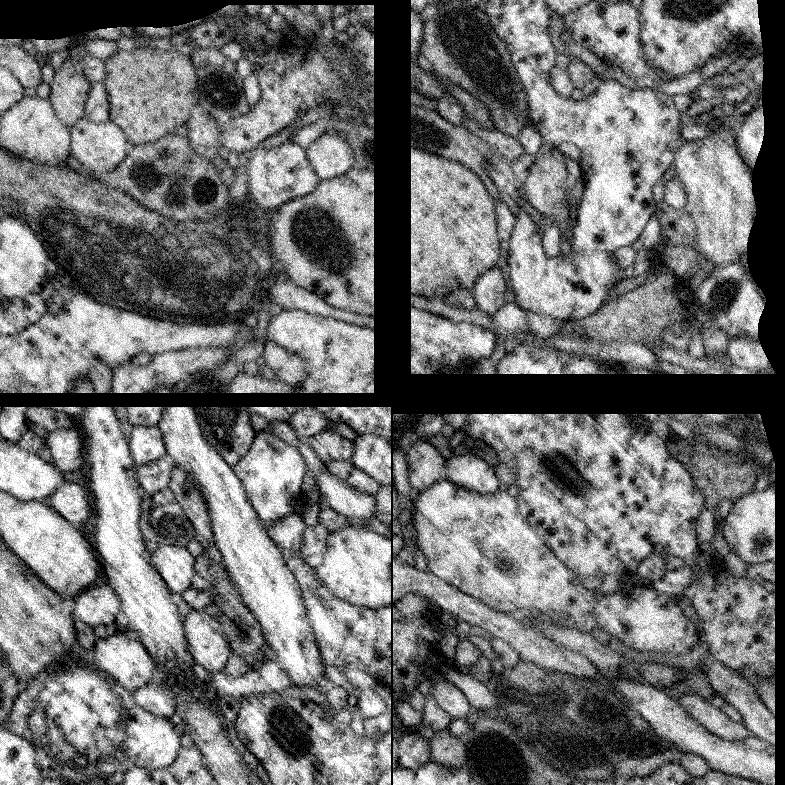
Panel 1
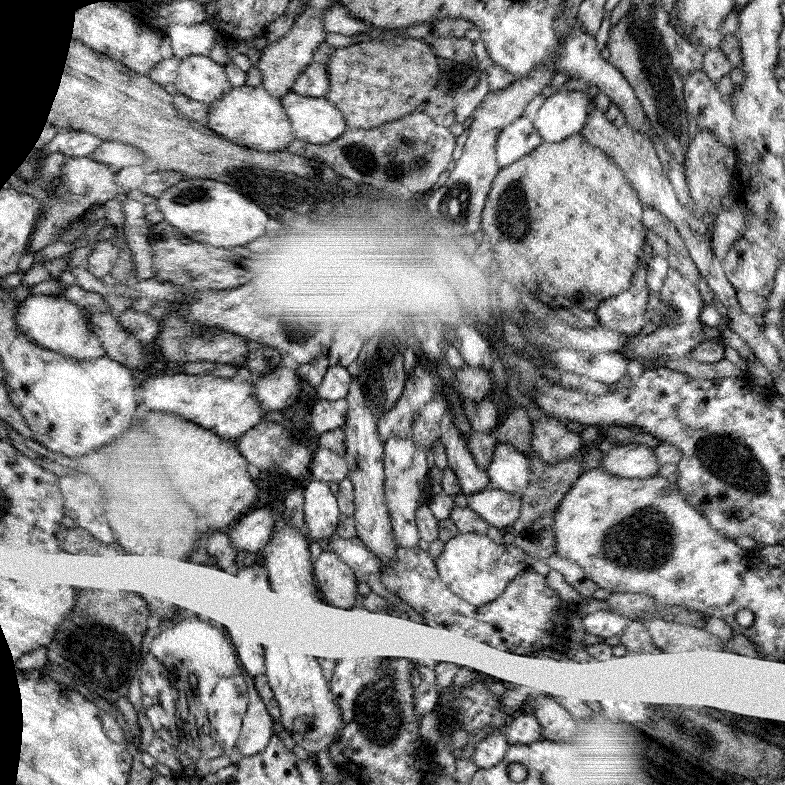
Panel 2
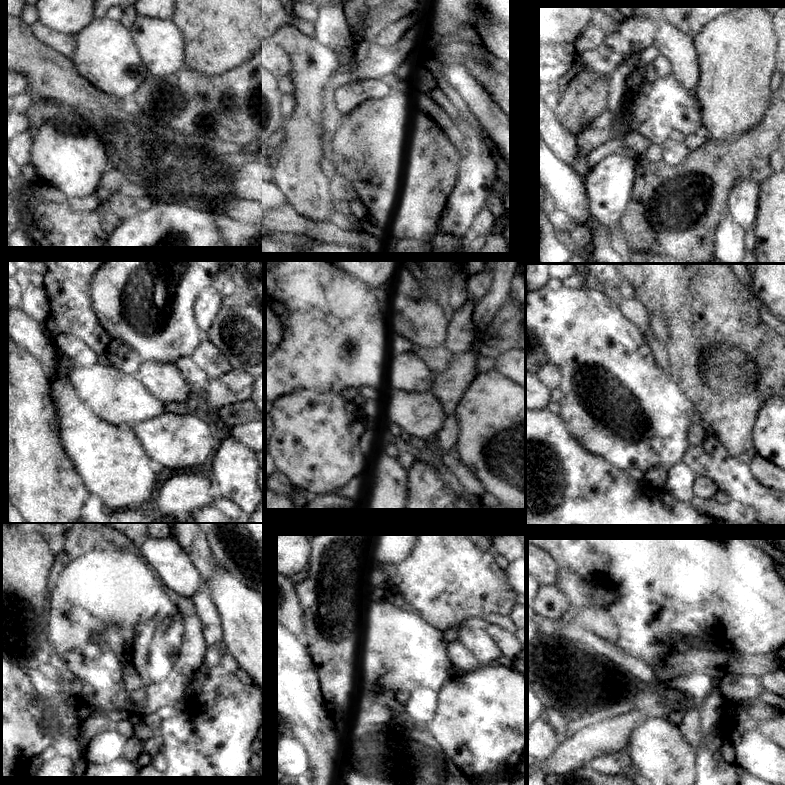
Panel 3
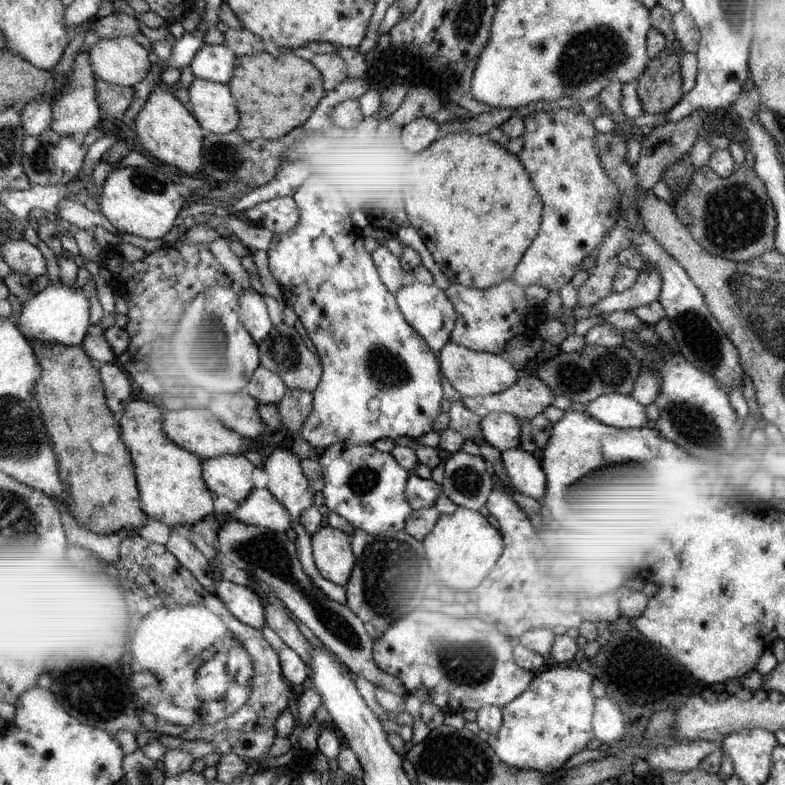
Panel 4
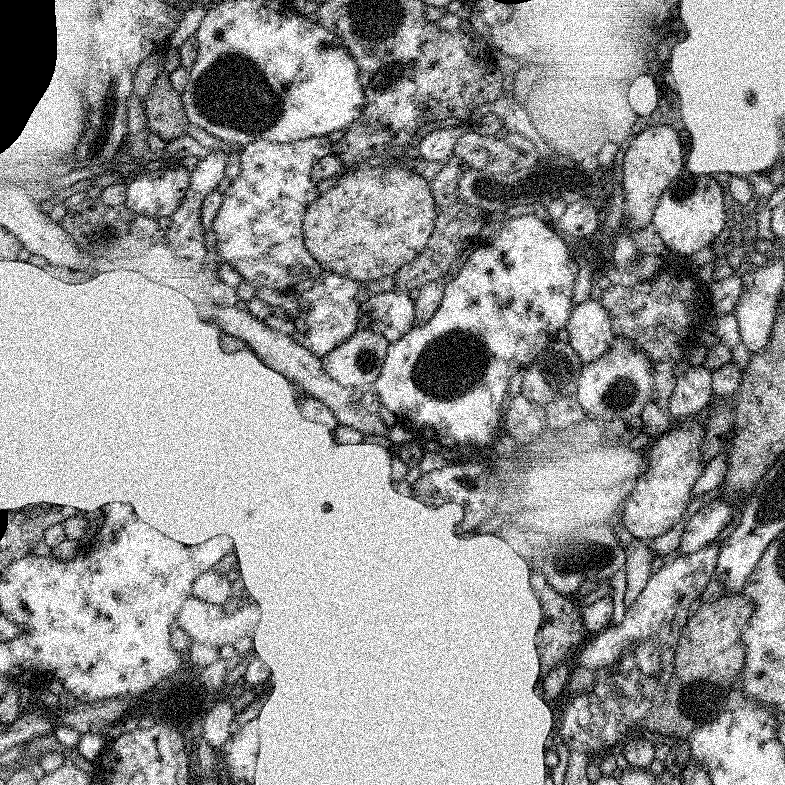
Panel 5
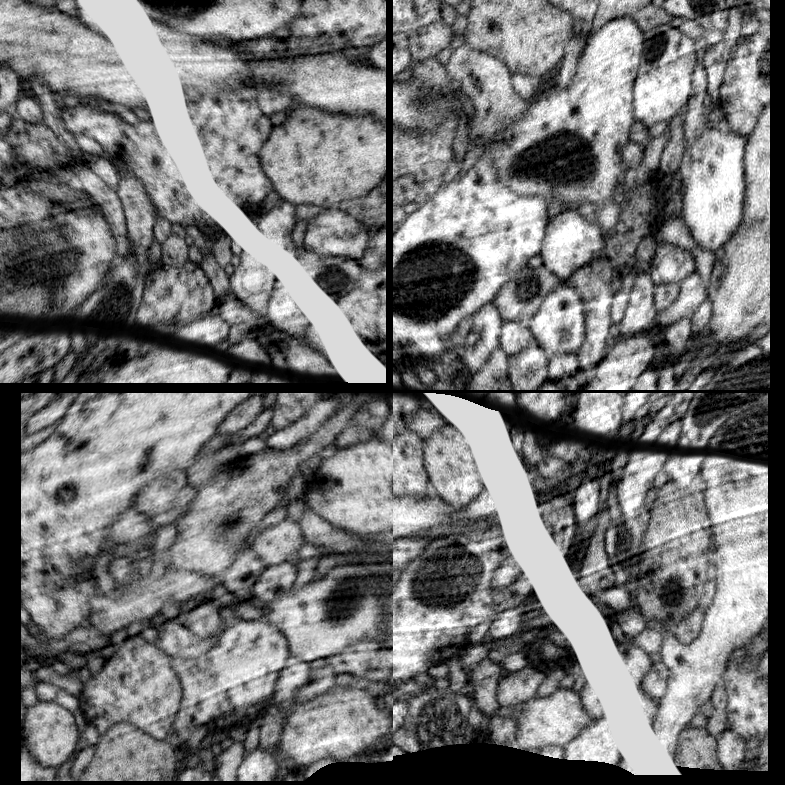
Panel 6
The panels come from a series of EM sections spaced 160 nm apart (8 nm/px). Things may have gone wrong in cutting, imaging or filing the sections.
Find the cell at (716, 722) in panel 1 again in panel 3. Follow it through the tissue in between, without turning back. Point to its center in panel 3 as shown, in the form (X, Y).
(783, 682)

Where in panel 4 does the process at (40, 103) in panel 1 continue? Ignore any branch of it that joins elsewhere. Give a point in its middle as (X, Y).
(168, 131)

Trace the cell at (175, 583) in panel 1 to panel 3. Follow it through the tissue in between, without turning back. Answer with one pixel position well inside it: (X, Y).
(236, 467)

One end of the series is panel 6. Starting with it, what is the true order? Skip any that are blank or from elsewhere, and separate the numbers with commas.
6, 5, 4, 3, 2, 1

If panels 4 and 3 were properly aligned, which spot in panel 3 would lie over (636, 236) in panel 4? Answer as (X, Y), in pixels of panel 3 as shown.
(571, 213)

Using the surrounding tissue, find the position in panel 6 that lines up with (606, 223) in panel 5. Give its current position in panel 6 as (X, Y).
(576, 122)

